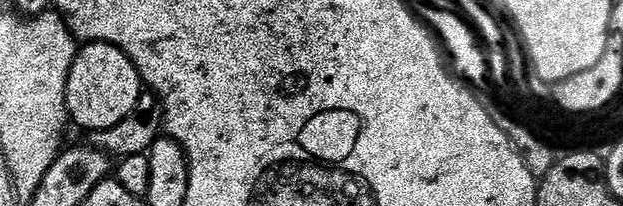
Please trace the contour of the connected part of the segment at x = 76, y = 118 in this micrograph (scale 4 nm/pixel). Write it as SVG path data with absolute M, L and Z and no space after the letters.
M89 43L80 46L75 53L73 69L69 73L69 85L67 86L67 113L72 124L84 127L87 133L108 130L125 121L133 113L141 94L141 80L133 61L121 53L111 43Z

